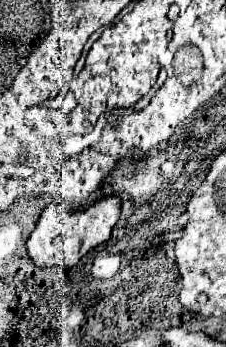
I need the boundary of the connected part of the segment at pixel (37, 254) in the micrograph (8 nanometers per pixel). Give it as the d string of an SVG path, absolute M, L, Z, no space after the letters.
M103 195L87 209L69 209L63 203L49 203L37 221L35 231L29 237L29 255L35 261L35 265L57 265L65 263L67 267L73 267L79 263L83 255L87 255L91 249L101 245L111 237L111 229L115 227L117 219L121 215L121 199L115 195Z

